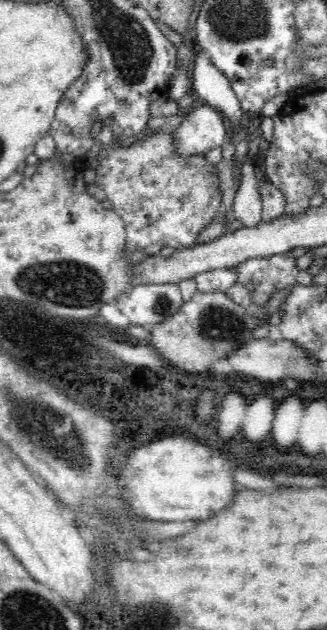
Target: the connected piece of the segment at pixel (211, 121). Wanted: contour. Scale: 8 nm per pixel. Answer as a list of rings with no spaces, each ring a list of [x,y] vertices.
[[[206,104],[182,117],[180,124],[170,131],[174,151],[178,157],[204,154],[207,150],[220,147],[226,140],[228,130],[218,111]]]

